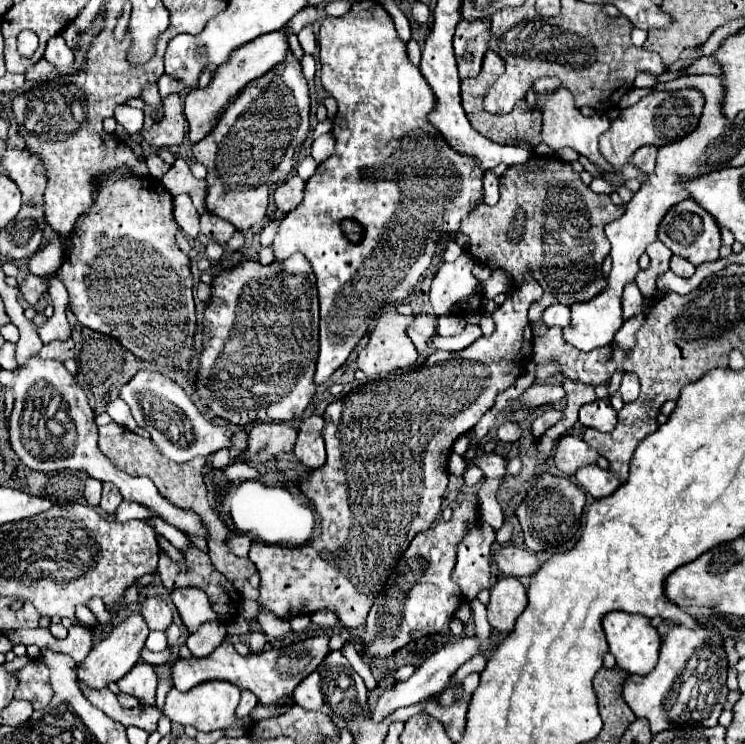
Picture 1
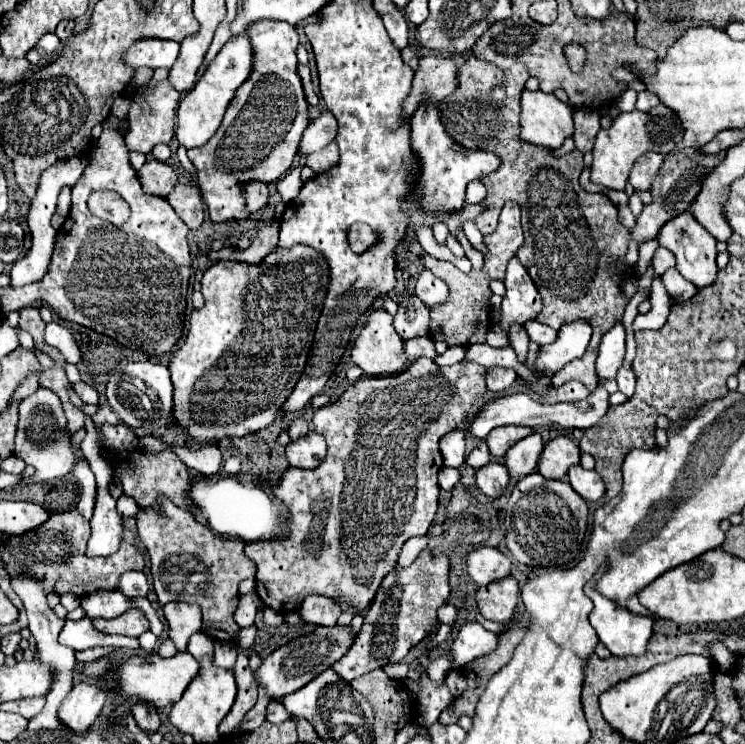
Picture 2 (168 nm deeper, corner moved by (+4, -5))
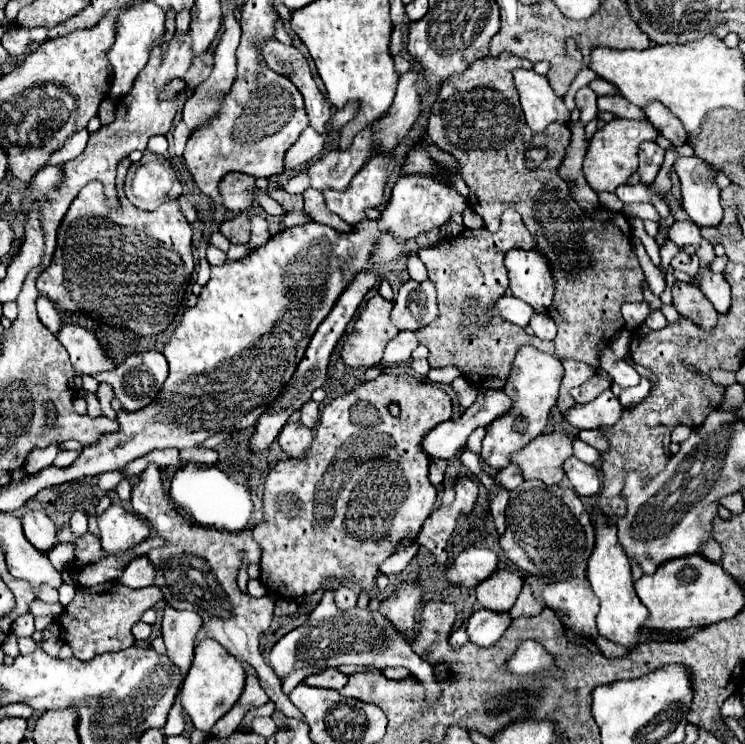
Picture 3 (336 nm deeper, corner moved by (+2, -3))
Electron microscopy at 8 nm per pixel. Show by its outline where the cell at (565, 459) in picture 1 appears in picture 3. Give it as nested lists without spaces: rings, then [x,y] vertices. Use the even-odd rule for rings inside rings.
[[[561,432],[541,434],[511,460],[517,462],[525,480],[537,478],[547,486],[559,484],[565,476],[563,462],[573,456],[573,440]]]

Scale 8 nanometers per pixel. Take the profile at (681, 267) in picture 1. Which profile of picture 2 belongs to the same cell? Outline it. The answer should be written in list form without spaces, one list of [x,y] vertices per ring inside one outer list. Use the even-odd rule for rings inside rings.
[[[671,268],[667,270],[663,276],[663,284],[665,284],[665,290],[671,298],[671,304],[677,304],[677,302],[687,302],[689,298],[693,298],[697,294],[697,286],[693,286],[691,282],[687,282],[677,268]]]

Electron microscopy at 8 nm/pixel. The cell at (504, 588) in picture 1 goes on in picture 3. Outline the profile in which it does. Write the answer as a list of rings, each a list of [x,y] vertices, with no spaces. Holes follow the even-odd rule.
[[[509,570],[493,572],[477,586],[477,600],[483,608],[493,612],[509,612],[521,592],[523,578]]]

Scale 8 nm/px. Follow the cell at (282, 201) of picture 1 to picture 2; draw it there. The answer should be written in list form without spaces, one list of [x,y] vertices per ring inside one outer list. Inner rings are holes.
[[[247,182],[241,186],[241,192],[245,198],[245,208],[249,208],[251,214],[261,210],[269,200],[269,188],[265,182]]]

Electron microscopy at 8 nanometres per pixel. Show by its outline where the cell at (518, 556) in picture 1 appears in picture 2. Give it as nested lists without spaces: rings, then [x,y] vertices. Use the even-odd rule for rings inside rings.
[[[477,548],[467,556],[467,574],[477,586],[487,586],[511,574],[511,560],[495,548]]]

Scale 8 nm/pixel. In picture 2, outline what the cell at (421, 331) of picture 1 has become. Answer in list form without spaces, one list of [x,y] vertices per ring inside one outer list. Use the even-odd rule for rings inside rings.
[[[407,296],[399,302],[399,310],[393,316],[393,326],[403,340],[429,334],[429,306],[421,298]]]

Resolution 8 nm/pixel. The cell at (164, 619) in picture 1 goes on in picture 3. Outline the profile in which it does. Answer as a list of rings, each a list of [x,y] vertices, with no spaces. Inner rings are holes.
[[[105,582],[91,588],[77,588],[75,600],[65,608],[61,618],[61,638],[73,648],[73,656],[79,660],[91,660],[103,652],[115,652],[133,646],[135,638],[131,628],[141,620],[143,612],[153,608],[161,600],[161,592],[155,586],[131,590],[121,582]]]

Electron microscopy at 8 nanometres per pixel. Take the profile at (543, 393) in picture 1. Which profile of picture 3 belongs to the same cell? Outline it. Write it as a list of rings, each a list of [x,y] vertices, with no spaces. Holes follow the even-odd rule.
[[[595,374],[595,376],[591,376],[591,380],[587,380],[583,386],[573,388],[573,390],[571,390],[571,396],[575,398],[575,402],[585,404],[585,402],[591,402],[595,396],[599,396],[599,392],[603,392],[603,390],[609,388],[609,386],[611,386],[611,382],[607,382],[607,380],[603,380],[603,378],[599,378],[599,376]]]

